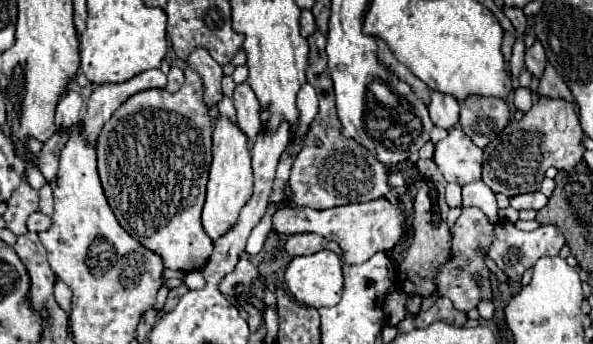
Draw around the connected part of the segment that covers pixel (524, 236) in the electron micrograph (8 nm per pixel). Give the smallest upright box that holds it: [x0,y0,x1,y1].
[488,223,564,281]

